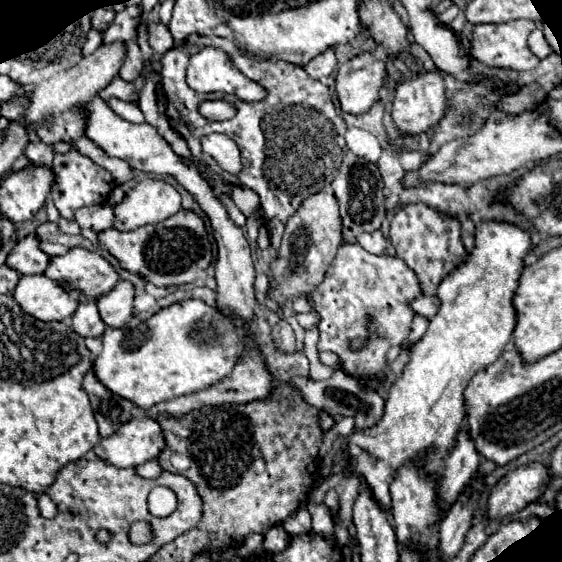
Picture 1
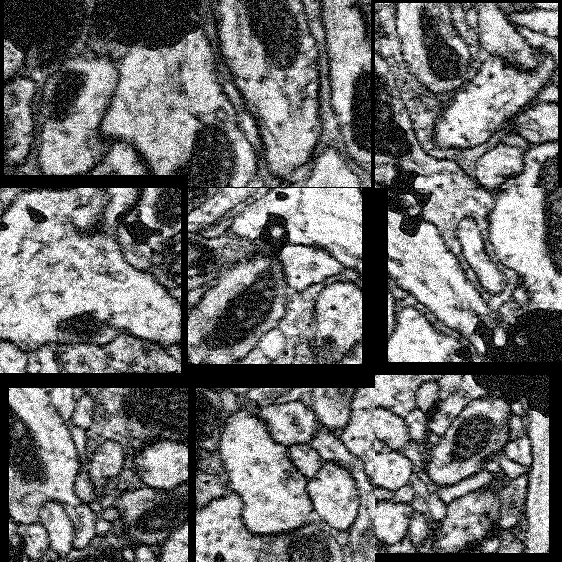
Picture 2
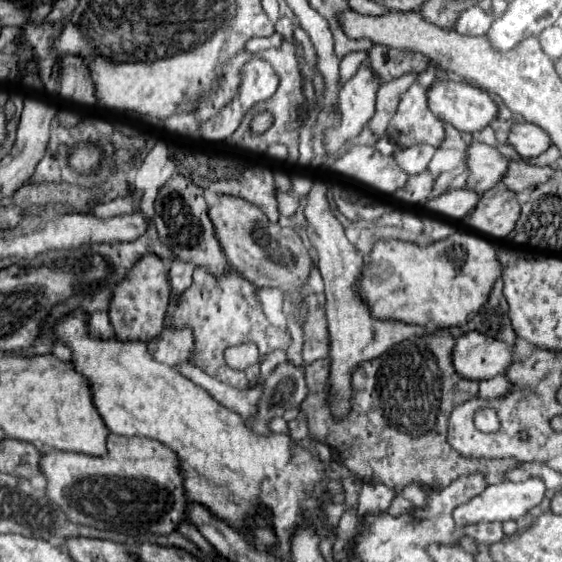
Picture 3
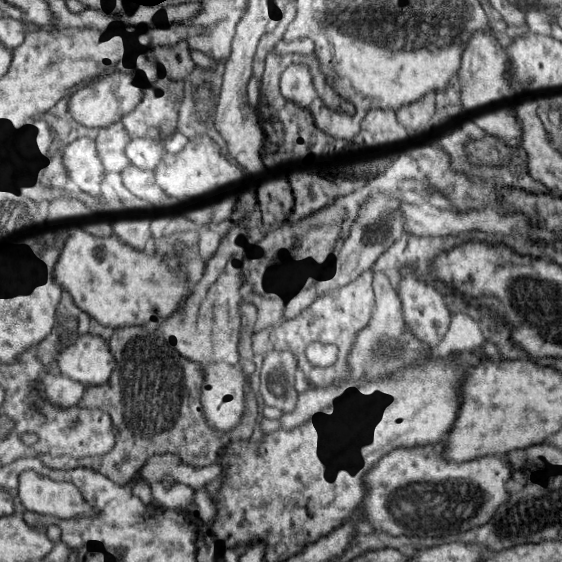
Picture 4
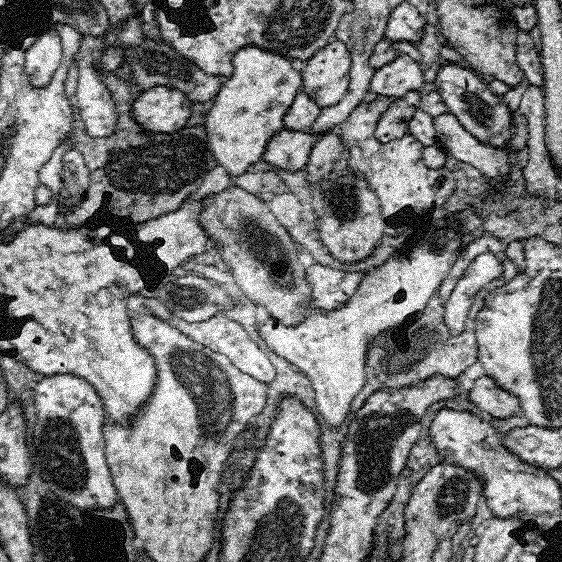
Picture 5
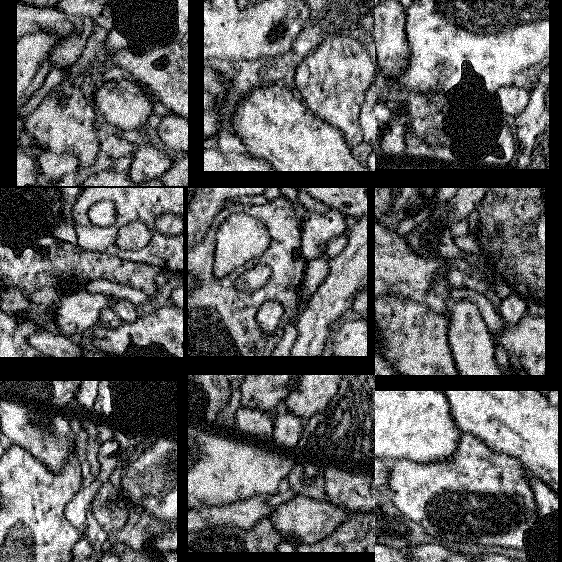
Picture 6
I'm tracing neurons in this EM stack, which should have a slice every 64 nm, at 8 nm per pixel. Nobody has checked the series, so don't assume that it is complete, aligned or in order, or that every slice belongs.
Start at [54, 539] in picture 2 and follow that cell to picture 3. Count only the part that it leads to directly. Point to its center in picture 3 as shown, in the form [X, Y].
[506, 501]

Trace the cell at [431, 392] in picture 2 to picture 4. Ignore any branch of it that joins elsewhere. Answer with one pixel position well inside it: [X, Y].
[176, 142]

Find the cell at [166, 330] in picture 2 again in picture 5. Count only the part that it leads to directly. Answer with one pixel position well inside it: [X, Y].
[49, 285]

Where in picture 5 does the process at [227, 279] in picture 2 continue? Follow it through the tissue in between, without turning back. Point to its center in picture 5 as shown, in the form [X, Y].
[261, 255]

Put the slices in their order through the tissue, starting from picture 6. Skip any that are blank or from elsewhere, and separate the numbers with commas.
6, 1, 3, 4, 5, 2

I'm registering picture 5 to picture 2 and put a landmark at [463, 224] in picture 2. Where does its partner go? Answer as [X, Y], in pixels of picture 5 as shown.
[449, 324]

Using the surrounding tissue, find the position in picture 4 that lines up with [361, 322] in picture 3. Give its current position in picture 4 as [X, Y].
[201, 324]

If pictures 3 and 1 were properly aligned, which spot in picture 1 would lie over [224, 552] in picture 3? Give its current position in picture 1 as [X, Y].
[451, 508]

